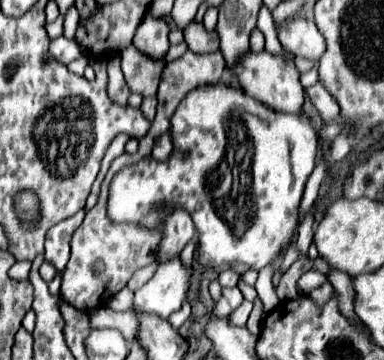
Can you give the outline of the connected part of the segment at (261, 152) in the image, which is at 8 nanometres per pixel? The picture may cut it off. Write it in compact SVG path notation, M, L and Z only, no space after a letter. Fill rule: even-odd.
M218 82L200 86L198 90L186 94L172 116L170 136L172 152L168 160L158 162L148 156L116 172L110 182L106 206L108 218L112 222L138 224L148 230L158 230L172 214L172 210L182 208L190 214L198 234L198 262L204 268L212 268L216 272L228 268L236 270L238 274L244 274L246 270L260 270L270 264L282 248L288 248L298 224L298 204L304 192L304 184L314 170L318 152L316 130L308 114L276 112L266 104L246 96L240 86ZM156 194L164 194L162 210L154 208Z

